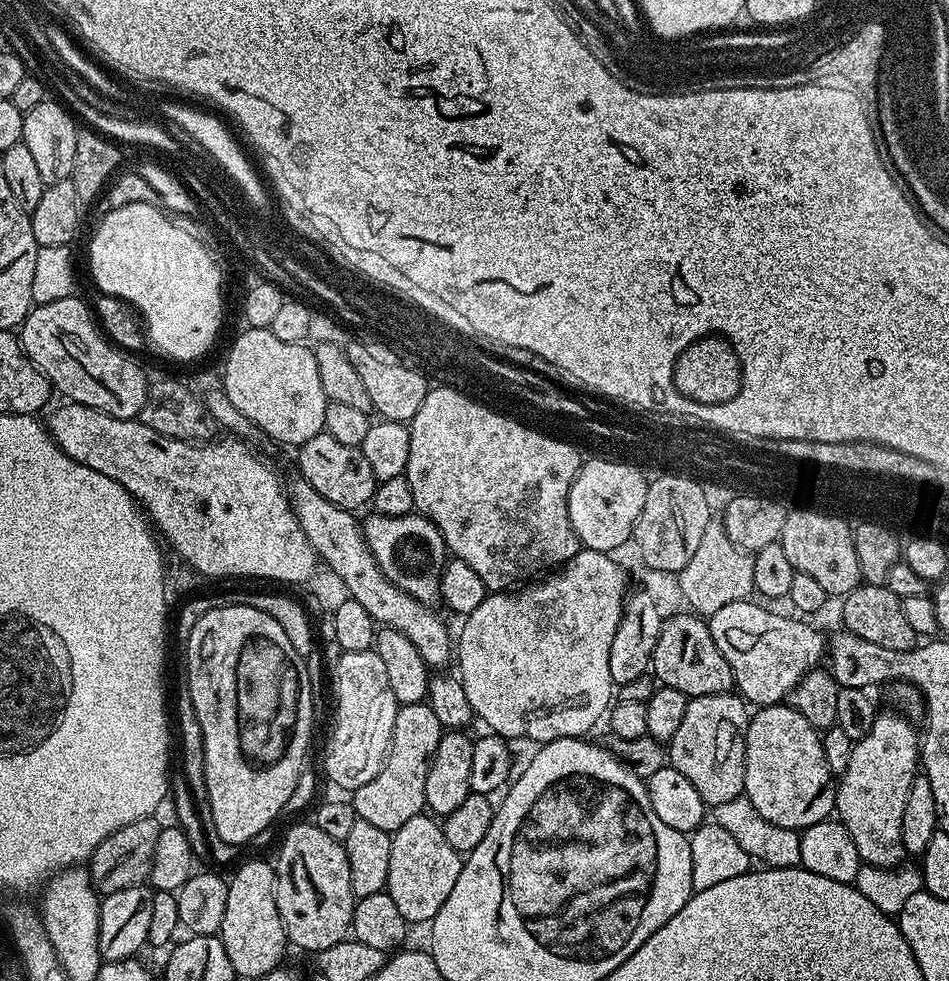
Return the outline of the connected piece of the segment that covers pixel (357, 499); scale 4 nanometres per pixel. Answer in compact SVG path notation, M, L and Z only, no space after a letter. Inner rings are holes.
M320 432L310 442L299 445L296 456L296 464L300 467L299 475L326 502L334 502L334 506L357 510L371 501L376 492L377 481L374 478L374 470L370 470L370 462L366 462L366 454L354 446L345 446L342 442L337 442L335 438L330 438L328 432Z

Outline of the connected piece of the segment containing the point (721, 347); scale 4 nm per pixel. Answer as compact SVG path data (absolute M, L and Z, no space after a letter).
M700 332L698 342L688 340L688 344L672 356L672 369L672 388L676 388L684 400L692 400L692 404L724 408L724 404L732 404L732 400L740 396L740 388L744 388L744 360L740 360L736 344L728 340L728 332Z

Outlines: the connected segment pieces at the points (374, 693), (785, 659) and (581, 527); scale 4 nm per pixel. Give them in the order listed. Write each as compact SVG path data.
M375 650L367 652L343 652L341 651L336 660L336 665L331 665L330 680L332 684L332 692L336 695L336 721L332 724L332 733L328 736L328 749L324 752L324 772L337 784L340 788L348 788L347 790L354 790L358 786L366 786L366 782L370 782L374 778L374 774L380 772L380 767L384 764L384 759L388 753L390 746L390 738L394 734L394 718L396 717L396 709L398 707L396 699L394 698L394 690L390 690L390 682L386 675L386 666L382 663L382 658L378 658Z
M752 598L729 602L717 613L707 617L706 623L714 638L714 646L722 650L722 658L730 662L730 670L734 674L734 688L745 701L752 706L779 704L787 698L798 686L798 682L811 668L817 667L820 660L826 656L826 636L816 628L807 624L807 619L795 615L783 616L780 612L771 612L760 604L755 604Z
M583 464L580 473L568 491L568 513L570 522L574 526L576 536L581 545L595 552L615 553L615 548L620 548L624 543L632 540L632 531L638 522L638 514L642 514L642 502L646 502L646 490L649 482L641 479L632 468L620 468L620 464Z

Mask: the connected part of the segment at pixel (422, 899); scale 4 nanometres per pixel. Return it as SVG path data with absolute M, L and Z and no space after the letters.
M428 814L410 818L406 826L391 833L391 838L390 874L386 889L388 896L394 898L394 906L398 906L402 918L409 925L427 925L438 914L438 910L442 910L442 902L450 898L450 890L454 890L454 882L458 882L461 853L456 852L450 842L446 842L443 827Z

